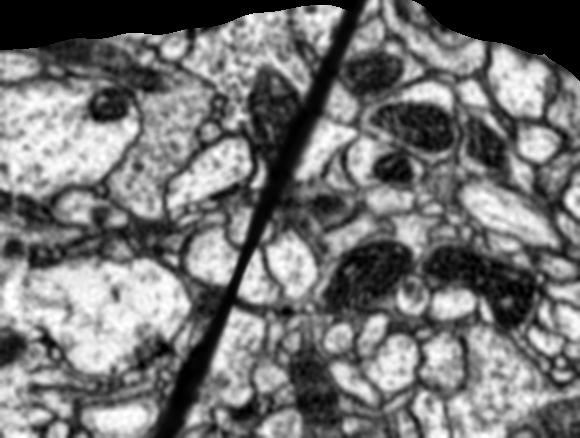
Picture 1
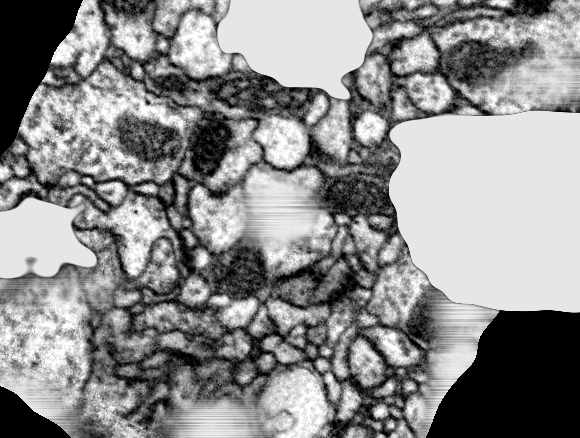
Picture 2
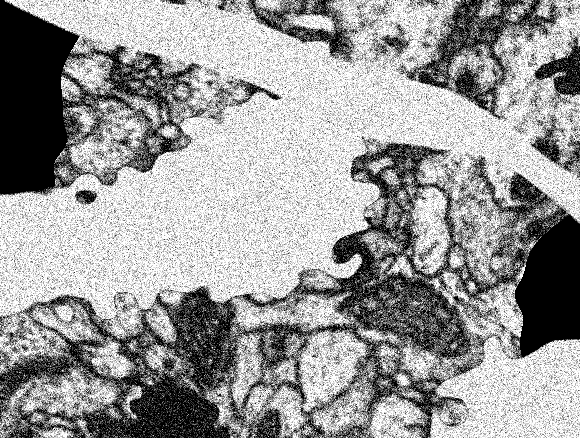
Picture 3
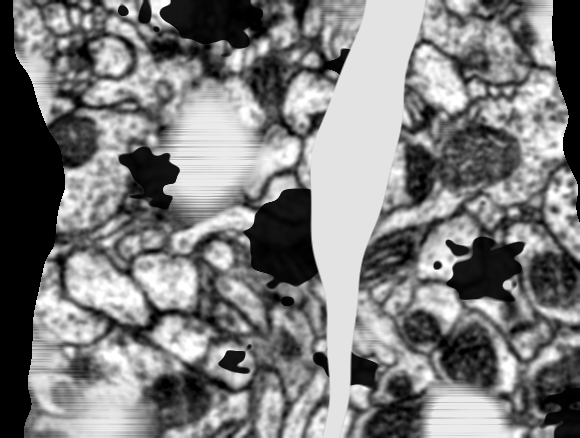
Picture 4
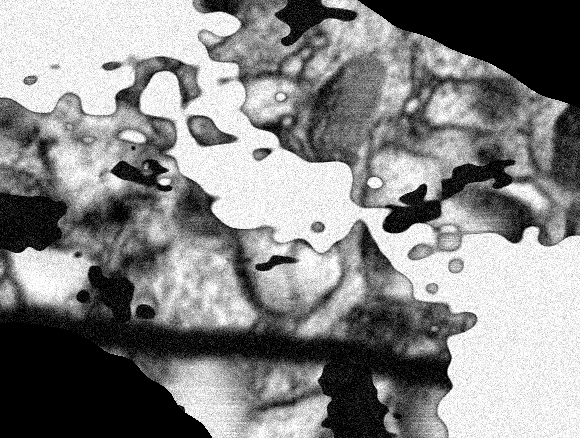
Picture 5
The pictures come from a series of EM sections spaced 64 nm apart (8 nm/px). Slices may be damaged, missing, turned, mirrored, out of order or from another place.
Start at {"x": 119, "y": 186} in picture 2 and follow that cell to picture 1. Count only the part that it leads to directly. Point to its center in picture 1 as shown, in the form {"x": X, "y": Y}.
{"x": 211, "y": 132}

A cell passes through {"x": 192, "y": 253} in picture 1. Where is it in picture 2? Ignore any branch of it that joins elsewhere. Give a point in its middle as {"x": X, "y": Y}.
{"x": 220, "y": 221}

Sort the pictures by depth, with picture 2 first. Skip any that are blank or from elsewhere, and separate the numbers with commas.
2, 4, 5, 3, 1

